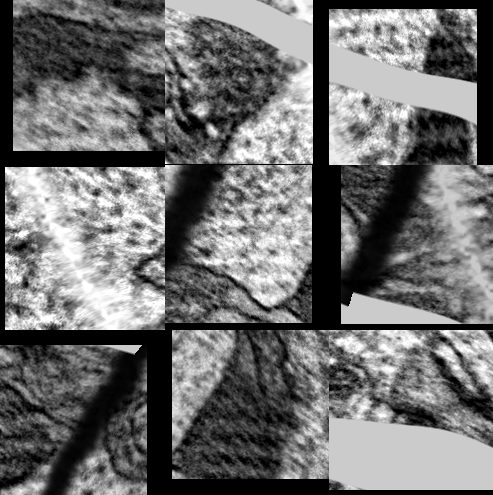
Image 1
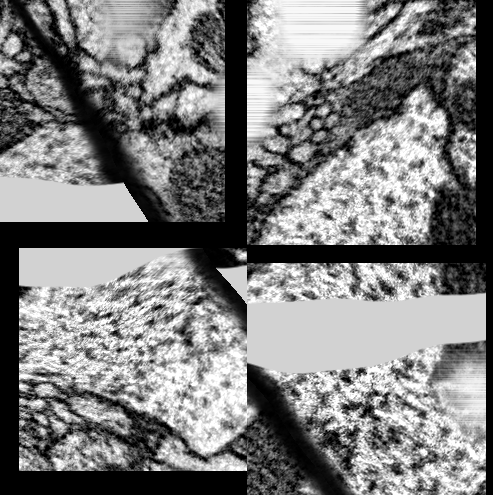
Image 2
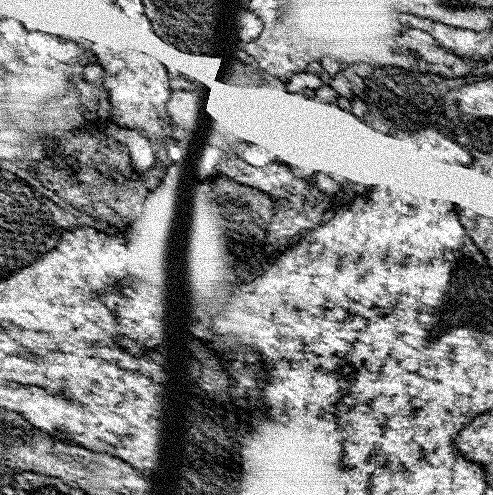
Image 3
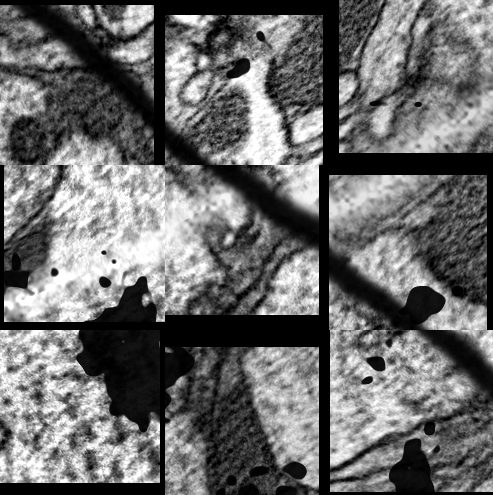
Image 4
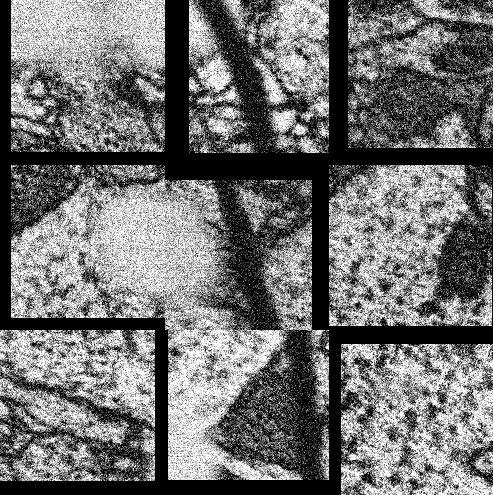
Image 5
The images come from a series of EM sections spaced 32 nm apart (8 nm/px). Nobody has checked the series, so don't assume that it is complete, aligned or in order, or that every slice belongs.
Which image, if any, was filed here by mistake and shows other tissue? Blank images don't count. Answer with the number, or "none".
none

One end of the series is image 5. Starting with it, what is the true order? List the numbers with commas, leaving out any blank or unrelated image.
5, 2, 1, 4, 3

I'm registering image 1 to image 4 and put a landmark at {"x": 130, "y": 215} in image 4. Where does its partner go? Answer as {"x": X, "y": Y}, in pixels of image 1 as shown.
{"x": 360, "y": 37}

